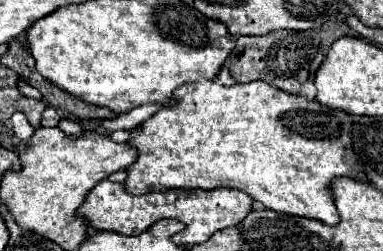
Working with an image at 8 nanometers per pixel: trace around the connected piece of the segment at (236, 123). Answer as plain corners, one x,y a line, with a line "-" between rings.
218,81
188,83
174,93
176,107
160,109
154,117
142,123
142,131
130,139
138,147
138,159
126,169
126,189
134,195
158,193
168,189
212,191
216,187
240,189
252,195
266,209
316,219
328,225
338,225
340,215
330,191
334,177
350,177
366,181
362,165
352,149
352,119
340,109
328,109
318,101
302,95
290,95
264,81
224,87

